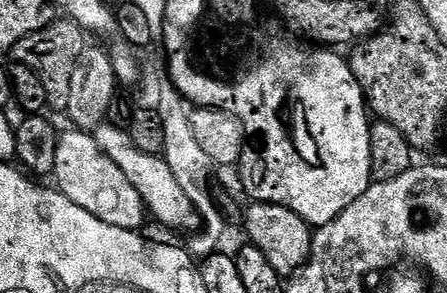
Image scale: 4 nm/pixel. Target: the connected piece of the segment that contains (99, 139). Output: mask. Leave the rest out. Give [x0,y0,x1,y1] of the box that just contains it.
[92,124,198,230]

